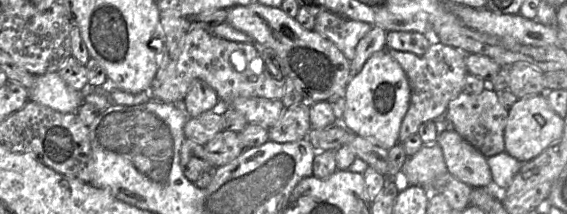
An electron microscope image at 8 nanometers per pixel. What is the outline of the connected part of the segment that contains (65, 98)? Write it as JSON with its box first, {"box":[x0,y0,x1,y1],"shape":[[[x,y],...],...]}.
{"box":[28,72,84,113],"shape":[[[58,72],[35,76],[28,92],[30,101],[62,113],[76,112],[84,102],[81,91],[67,85]]]}

